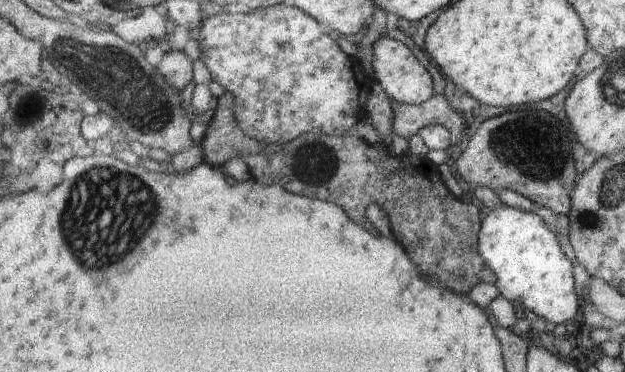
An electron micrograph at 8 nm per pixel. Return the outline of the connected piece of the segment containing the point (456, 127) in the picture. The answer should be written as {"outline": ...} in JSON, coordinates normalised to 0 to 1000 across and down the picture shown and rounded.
{"outline":[[[691,255],[691,263],[670,282],[632,282],[626,272],[624,285],[632,288],[624,317],[626,355],[648,374],[662,366],[674,344],[704,333],[718,355],[720,390],[728,390],[746,341],[739,312],[717,285],[707,255]]]}

